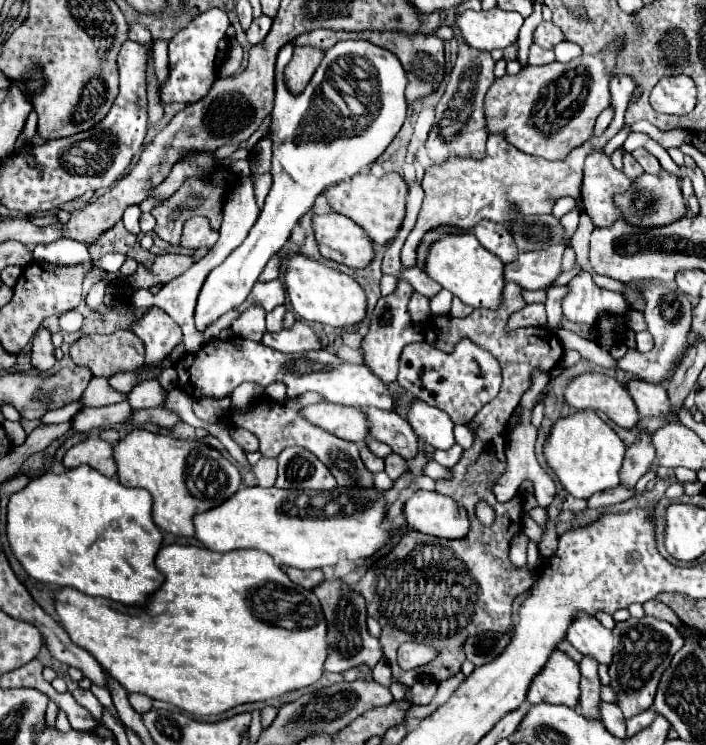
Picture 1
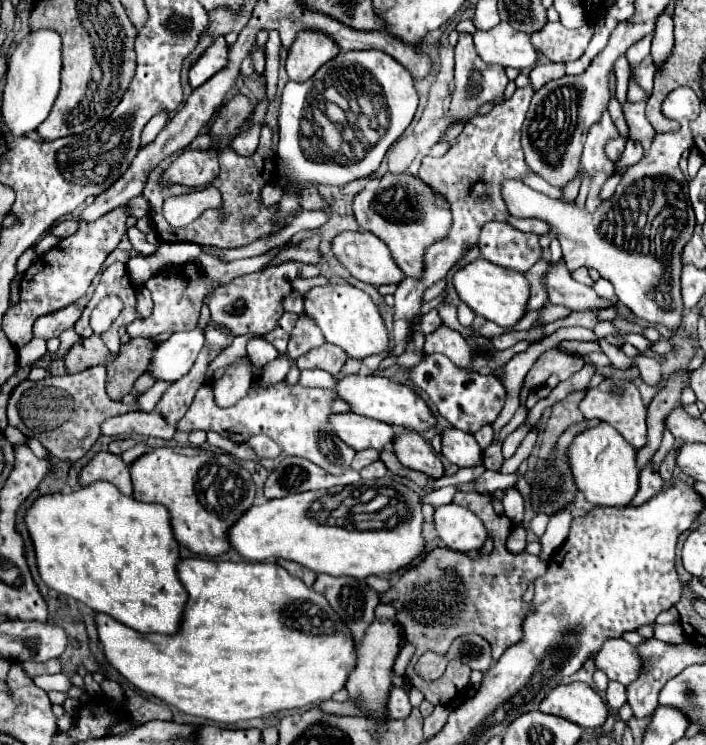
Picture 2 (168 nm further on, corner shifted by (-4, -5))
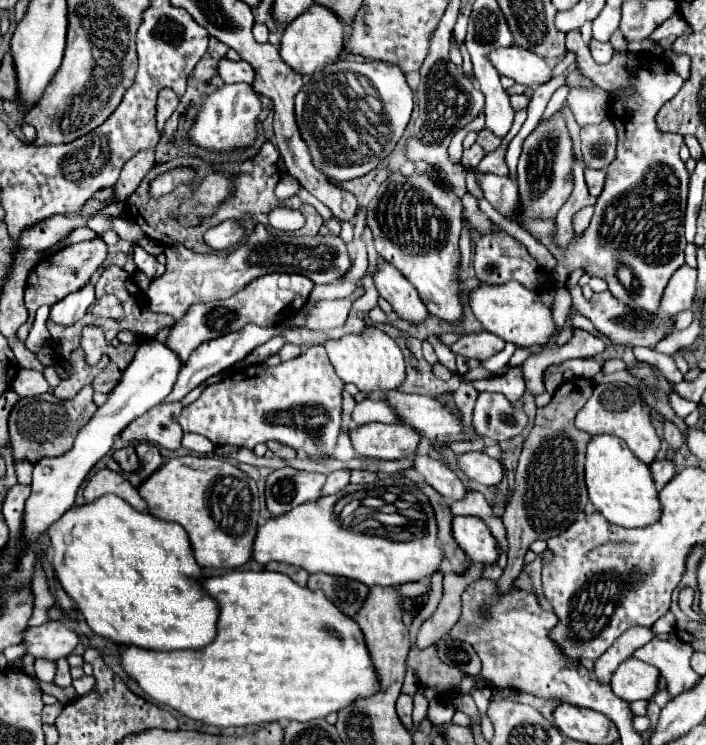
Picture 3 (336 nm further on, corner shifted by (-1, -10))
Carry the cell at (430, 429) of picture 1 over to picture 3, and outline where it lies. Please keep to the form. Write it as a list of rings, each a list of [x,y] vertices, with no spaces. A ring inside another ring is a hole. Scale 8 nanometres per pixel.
[[[462,453],[458,455],[458,467],[462,473],[466,473],[470,479],[482,483],[482,485],[498,485],[502,479],[502,463],[488,457],[486,453]]]

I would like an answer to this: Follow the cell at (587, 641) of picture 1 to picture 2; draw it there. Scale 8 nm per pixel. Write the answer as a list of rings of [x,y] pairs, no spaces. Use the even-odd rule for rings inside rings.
[[[621,638],[607,640],[605,646],[593,656],[593,662],[609,676],[609,680],[621,682],[623,686],[635,682],[641,672],[641,656],[637,654],[637,648]]]

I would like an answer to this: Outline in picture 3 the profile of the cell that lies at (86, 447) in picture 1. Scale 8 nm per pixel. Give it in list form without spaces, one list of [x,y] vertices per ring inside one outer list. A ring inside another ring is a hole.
[[[108,467],[98,469],[90,481],[84,487],[84,499],[88,503],[92,503],[94,499],[106,495],[106,493],[114,493],[118,497],[122,497],[126,503],[130,503],[134,509],[138,511],[146,511],[146,501],[138,495],[136,487],[128,483],[128,479],[124,479],[122,473],[116,473]]]

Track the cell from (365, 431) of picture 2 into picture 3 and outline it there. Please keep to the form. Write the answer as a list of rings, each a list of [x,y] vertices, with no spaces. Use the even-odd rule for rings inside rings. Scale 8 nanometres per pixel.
[[[366,423],[358,429],[350,429],[348,437],[358,455],[390,461],[410,457],[420,443],[418,433],[402,423]]]

